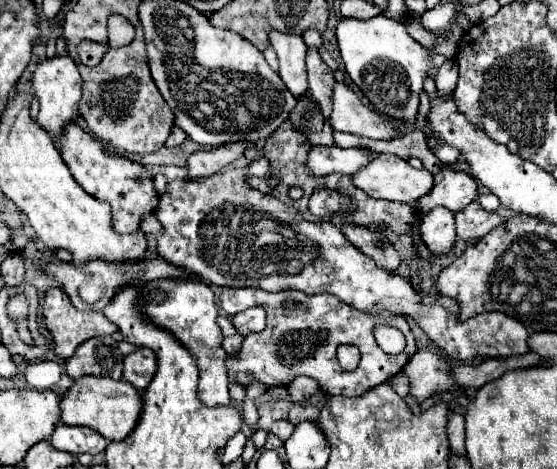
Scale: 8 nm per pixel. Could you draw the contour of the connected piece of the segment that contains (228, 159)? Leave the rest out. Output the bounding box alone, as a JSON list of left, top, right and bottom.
[188,142,252,180]

